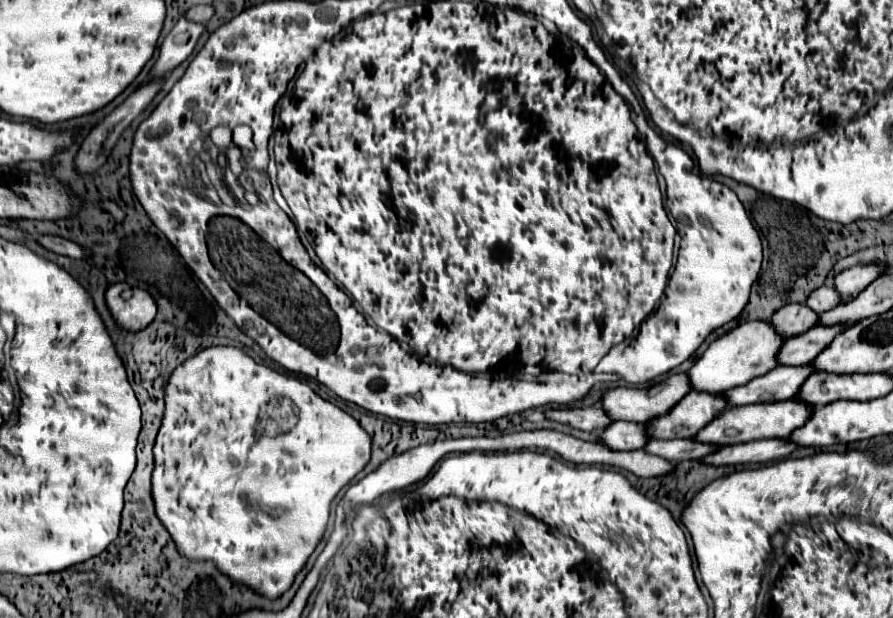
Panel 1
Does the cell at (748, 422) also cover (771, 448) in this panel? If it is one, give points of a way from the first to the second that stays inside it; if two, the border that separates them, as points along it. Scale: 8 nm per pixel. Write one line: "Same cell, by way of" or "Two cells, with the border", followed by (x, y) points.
Two cells, with the border (720, 446), (748, 443), (749, 441), (758, 441), (763, 439), (788, 438)

